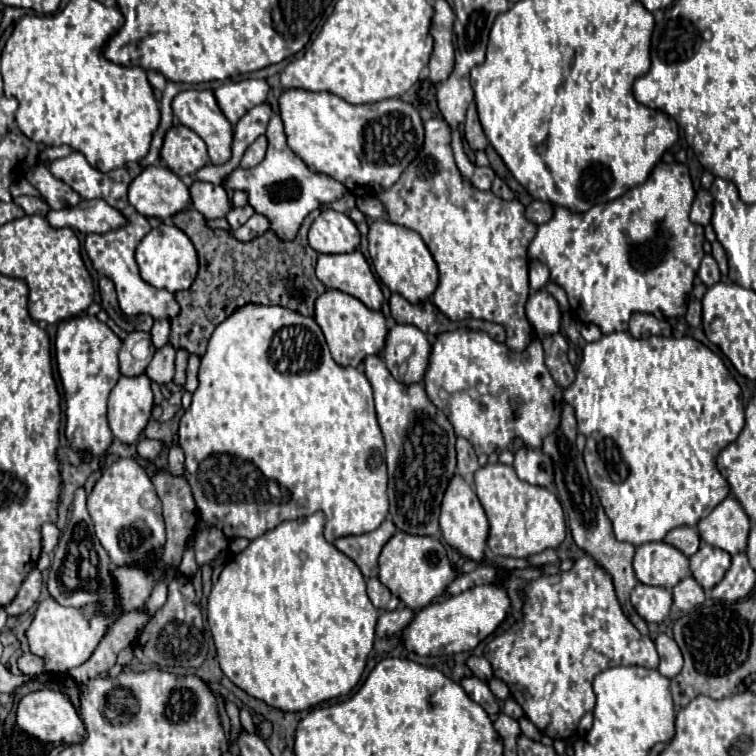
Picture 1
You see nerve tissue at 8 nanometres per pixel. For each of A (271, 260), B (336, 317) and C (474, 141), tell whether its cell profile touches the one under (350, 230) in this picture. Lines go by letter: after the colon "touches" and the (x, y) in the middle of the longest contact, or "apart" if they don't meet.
A: touches (307, 238)
B: apart
C: apart

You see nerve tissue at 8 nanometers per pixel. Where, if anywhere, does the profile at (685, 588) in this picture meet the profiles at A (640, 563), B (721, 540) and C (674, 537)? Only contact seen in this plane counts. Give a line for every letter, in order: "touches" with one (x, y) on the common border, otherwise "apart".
A: touches (680, 581)
B: apart
C: apart

